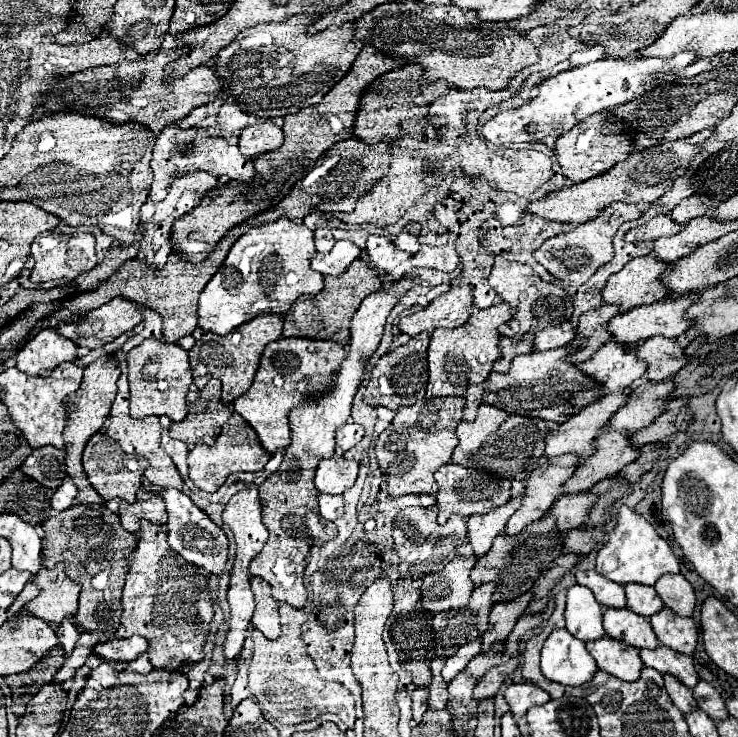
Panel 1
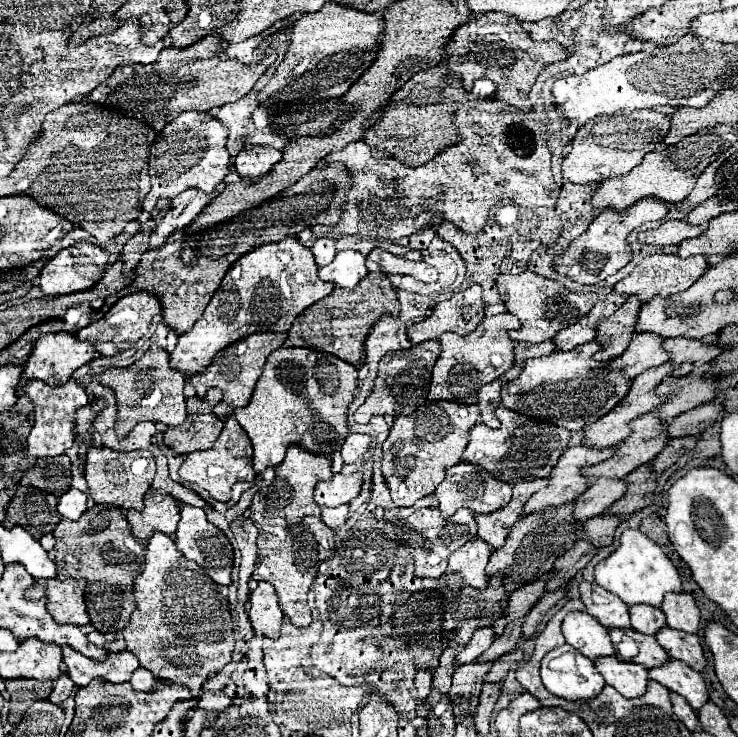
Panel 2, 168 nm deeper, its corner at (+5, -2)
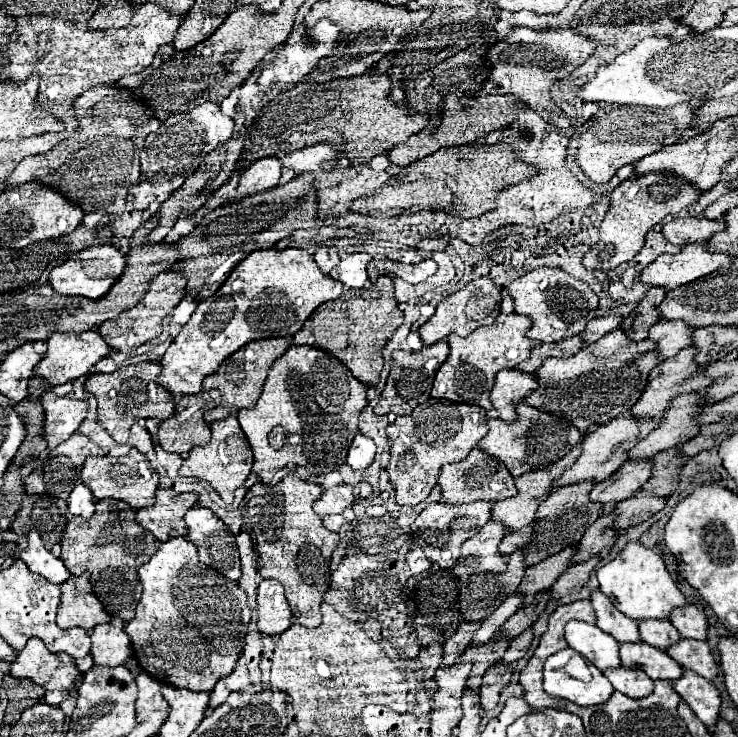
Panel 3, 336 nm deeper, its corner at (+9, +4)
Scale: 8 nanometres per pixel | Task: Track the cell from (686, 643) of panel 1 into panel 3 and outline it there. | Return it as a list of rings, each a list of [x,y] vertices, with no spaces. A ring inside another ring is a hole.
[[[680,639],[678,643],[674,643],[668,649],[668,655],[678,661],[684,669],[690,669],[694,673],[698,673],[700,677],[708,679],[714,683],[714,679],[718,677],[720,669],[714,661],[714,655],[708,647],[706,641],[694,641],[694,639]]]

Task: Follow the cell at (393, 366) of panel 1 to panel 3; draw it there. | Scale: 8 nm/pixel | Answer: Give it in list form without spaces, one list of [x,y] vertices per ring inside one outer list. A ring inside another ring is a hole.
[[[446,341],[434,343],[430,347],[424,347],[422,351],[412,351],[412,353],[394,351],[394,355],[390,359],[390,363],[392,363],[390,377],[386,381],[382,397],[378,399],[378,405],[374,407],[374,413],[376,415],[388,415],[388,413],[412,415],[412,409],[430,397],[432,379],[436,377],[436,371],[444,363],[444,359],[448,359],[448,343]]]

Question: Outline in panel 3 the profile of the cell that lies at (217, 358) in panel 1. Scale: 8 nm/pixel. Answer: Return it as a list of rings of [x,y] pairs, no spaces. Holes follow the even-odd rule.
[[[280,337],[280,339],[264,339],[264,341],[252,341],[246,347],[242,347],[240,351],[236,351],[234,355],[230,355],[220,369],[204,379],[204,389],[220,389],[222,393],[222,417],[206,417],[208,423],[218,421],[218,419],[226,419],[230,413],[240,411],[240,409],[252,409],[258,403],[258,397],[262,393],[268,369],[272,367],[272,363],[284,355],[284,351],[292,347],[292,337]]]

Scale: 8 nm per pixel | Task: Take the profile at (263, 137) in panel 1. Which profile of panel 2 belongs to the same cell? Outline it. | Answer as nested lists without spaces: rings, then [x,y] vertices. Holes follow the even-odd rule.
[[[246,145],[234,159],[234,167],[240,177],[254,181],[256,177],[268,173],[282,159],[282,151],[270,145]]]

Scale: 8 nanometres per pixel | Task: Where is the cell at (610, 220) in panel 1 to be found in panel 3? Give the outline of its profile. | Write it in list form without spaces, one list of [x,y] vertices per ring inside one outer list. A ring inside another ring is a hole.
[[[648,173],[626,179],[612,193],[612,207],[600,227],[600,243],[586,253],[584,267],[608,271],[616,269],[620,263],[630,261],[640,253],[646,243],[646,235],[654,225],[658,225],[666,215],[678,213],[680,209],[694,205],[700,195],[702,191],[698,187],[692,187],[692,183],[672,173]]]

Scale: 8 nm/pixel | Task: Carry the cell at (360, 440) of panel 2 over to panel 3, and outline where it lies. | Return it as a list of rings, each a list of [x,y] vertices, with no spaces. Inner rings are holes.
[[[358,433],[350,445],[350,451],[348,451],[348,459],[346,463],[356,469],[356,471],[362,471],[366,467],[372,465],[374,461],[374,453],[376,453],[376,445],[370,437],[364,437],[362,433]]]

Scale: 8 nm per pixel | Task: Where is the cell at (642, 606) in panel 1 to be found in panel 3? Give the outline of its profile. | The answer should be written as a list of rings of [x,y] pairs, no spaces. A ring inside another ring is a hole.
[[[646,619],[640,625],[642,641],[658,647],[660,651],[668,651],[668,647],[676,641],[680,641],[680,633],[672,627],[670,621],[658,621],[658,619]]]

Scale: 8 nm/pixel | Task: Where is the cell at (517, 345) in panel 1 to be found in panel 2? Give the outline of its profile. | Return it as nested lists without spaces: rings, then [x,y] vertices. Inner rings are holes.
[[[542,341],[542,343],[536,343],[536,345],[526,345],[526,343],[516,343],[514,347],[514,365],[512,369],[508,369],[508,373],[504,373],[504,377],[500,377],[500,381],[512,381],[520,375],[520,369],[524,365],[526,359],[532,359],[532,357],[542,357],[542,355],[548,355],[556,351],[554,343],[552,341]]]

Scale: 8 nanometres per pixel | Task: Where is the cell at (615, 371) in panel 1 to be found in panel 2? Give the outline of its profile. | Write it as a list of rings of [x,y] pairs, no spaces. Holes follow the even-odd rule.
[[[636,333],[628,345],[628,349],[606,363],[606,369],[622,371],[630,379],[650,367],[658,367],[668,361],[668,353],[662,349],[662,337],[652,333]]]

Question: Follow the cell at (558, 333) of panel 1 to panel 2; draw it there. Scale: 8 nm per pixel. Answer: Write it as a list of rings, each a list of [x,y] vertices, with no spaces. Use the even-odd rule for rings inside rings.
[[[576,323],[576,325],[572,325],[572,327],[568,327],[568,329],[560,331],[560,333],[556,333],[554,345],[556,345],[556,349],[560,349],[560,351],[562,351],[562,349],[574,349],[574,347],[578,347],[578,345],[584,345],[584,343],[592,341],[594,337],[596,337],[596,329],[594,329],[594,327]]]

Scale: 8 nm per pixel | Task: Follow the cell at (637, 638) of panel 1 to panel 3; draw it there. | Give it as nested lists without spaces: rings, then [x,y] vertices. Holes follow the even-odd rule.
[[[624,643],[620,645],[620,659],[626,669],[642,669],[650,679],[672,681],[682,675],[682,667],[664,651],[648,643]]]

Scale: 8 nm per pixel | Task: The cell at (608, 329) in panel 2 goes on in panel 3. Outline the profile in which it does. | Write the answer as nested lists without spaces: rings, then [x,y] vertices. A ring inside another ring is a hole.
[[[652,287],[648,289],[648,293],[644,295],[644,299],[640,301],[640,313],[630,315],[622,321],[620,329],[634,341],[642,341],[648,339],[648,331],[652,325],[656,325],[660,321],[660,313],[656,313],[656,307],[662,303],[664,295],[668,291],[664,287]]]

